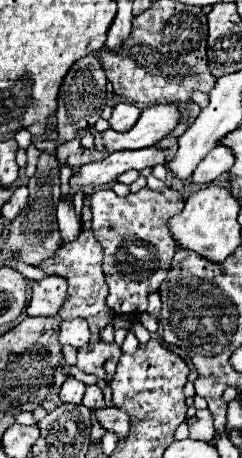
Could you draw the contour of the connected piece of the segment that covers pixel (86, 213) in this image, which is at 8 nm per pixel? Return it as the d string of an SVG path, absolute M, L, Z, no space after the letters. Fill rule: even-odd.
M87 201L83 205L81 211L81 233L75 241L71 243L63 243L61 249L55 251L55 257L49 257L49 261L41 261L39 269L45 271L47 275L59 275L63 279L67 279L67 299L63 303L63 307L59 309L59 317L65 319L75 319L75 317L83 317L89 323L89 329L93 335L99 335L105 325L113 319L111 309L105 305L105 297L107 297L107 283L105 283L105 275L101 271L101 263L103 263L103 249L99 245L99 241L93 237L91 233L91 209L87 209Z

